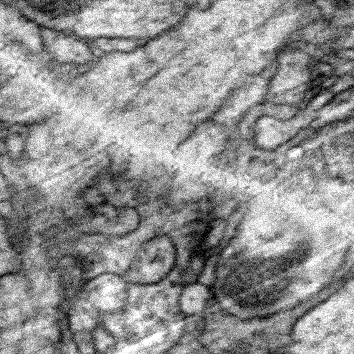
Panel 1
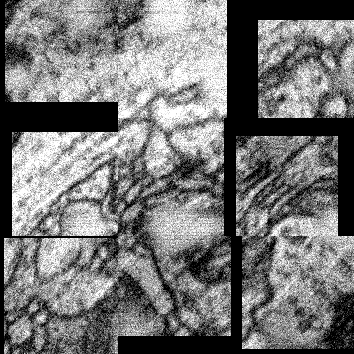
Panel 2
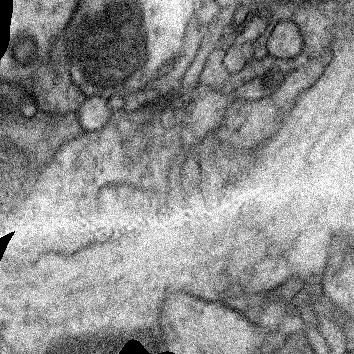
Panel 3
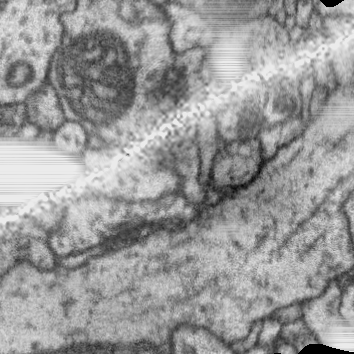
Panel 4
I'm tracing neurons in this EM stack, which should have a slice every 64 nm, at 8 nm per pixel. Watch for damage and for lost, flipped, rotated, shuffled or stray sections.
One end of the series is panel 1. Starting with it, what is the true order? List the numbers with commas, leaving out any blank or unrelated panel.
1, 3, 4, 2

